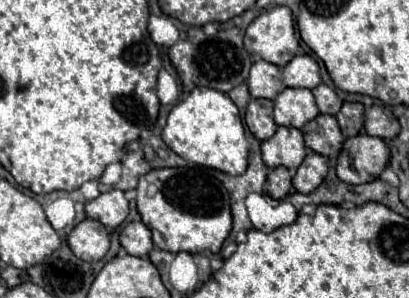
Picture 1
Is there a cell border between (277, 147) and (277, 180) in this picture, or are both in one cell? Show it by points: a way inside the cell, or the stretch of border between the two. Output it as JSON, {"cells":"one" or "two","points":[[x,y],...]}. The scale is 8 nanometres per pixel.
{"cells":"two","points":[[268,169],[284,166],[285,168],[288,168],[292,173]]}

